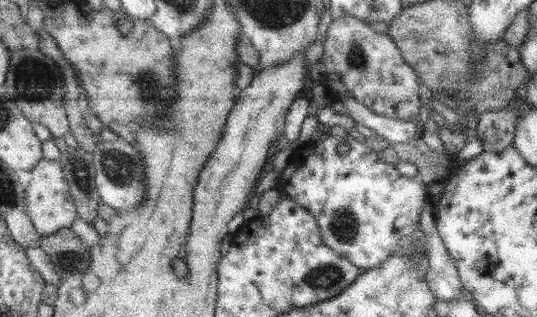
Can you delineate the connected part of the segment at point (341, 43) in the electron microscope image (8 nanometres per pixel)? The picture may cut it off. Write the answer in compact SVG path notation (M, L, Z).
M345 16L328 20L323 43L326 77L330 73L339 73L350 95L378 117L386 116L407 122L419 119L422 105L420 81L388 35L377 33L359 18Z

